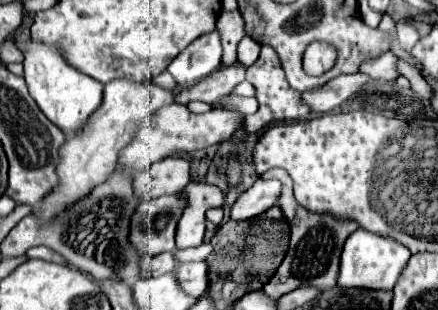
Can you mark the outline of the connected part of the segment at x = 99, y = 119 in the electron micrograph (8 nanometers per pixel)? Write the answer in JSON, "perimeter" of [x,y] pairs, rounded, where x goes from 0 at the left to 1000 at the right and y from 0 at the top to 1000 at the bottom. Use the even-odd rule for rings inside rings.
{"perimeter":[[[260,255],[247,274],[237,274],[237,326],[228,352],[210,371],[210,390],[201,390],[201,416],[183,429],[183,442],[160,442],[137,474],[137,532],[132,532],[132,571],[137,597],[100,635],[100,655],[87,668],[100,700],[119,700],[137,661],[155,661],[155,648],[174,648],[174,635],[192,635],[192,623],[205,623],[210,603],[219,603],[228,584],[247,577],[247,558],[265,545],[274,487],[311,442],[320,403],[338,390],[365,345],[397,332],[397,300],[352,274],[347,261],[301,261],[301,255]]]}

